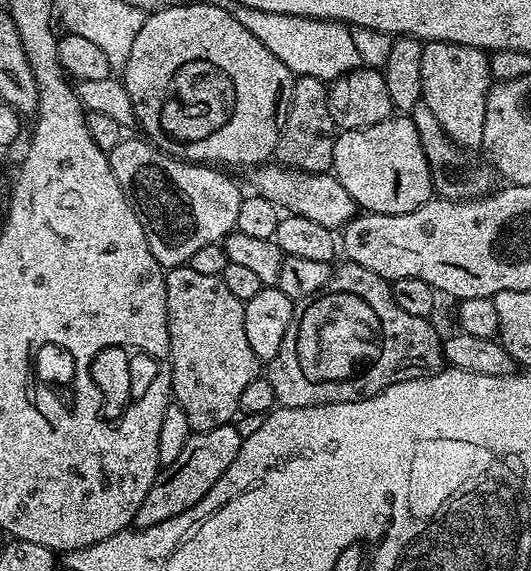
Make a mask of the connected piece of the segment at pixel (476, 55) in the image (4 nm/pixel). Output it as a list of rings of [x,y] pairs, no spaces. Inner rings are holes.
[[[424,42],[424,51],[422,52],[422,100],[426,104],[426,108],[430,108],[430,112],[434,112],[438,124],[442,124],[447,138],[458,143],[462,148],[480,148],[484,145],[488,87],[494,81],[488,59],[489,55],[485,51],[466,44]]]

